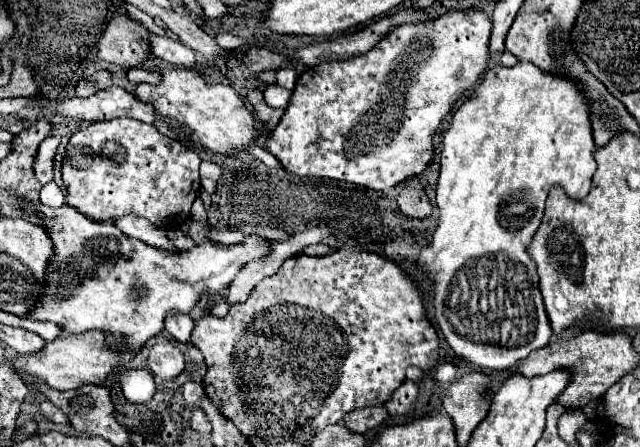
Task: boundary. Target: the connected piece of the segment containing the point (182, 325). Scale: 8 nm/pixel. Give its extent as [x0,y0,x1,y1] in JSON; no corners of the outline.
[165,314,193,344]

